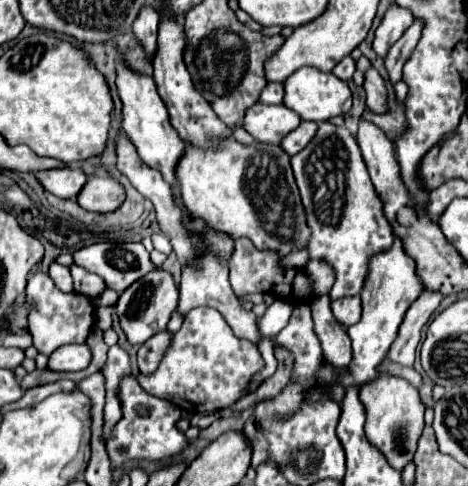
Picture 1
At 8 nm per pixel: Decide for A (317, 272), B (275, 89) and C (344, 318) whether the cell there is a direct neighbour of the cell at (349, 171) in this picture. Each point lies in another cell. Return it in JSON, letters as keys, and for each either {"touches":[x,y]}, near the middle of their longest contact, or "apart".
{"A":{"touches":[332,268]},"B":"apart","C":{"touches":[345,296]}}

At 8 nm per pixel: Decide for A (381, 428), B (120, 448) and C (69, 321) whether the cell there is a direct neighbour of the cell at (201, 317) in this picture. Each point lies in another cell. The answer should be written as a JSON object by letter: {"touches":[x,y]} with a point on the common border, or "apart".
{"A":"apart","B":{"touches":[155,395]},"C":"apart"}

